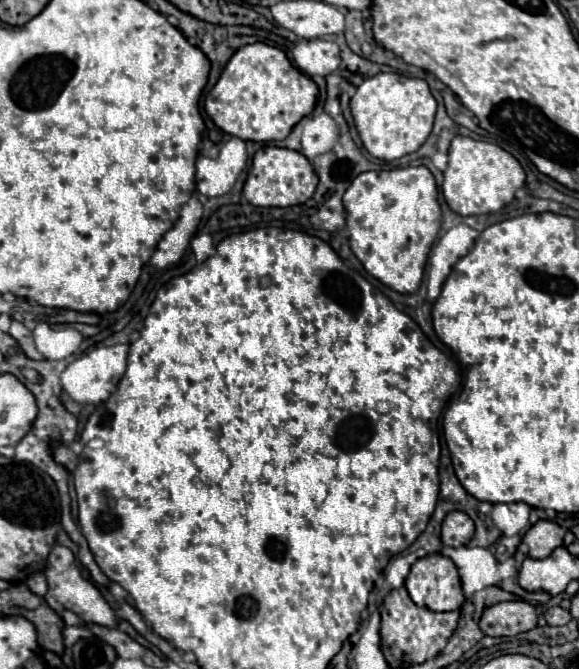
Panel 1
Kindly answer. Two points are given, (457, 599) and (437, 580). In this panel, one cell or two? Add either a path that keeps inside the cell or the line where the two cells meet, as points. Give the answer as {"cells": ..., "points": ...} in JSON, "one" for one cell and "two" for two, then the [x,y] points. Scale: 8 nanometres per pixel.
{"cells":"one","points":[[445,590]]}

